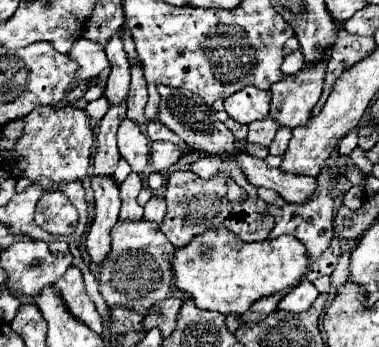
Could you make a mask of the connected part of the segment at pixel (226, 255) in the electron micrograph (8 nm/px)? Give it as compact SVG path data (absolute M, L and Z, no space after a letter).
M207 229L169 255L175 287L187 293L199 309L223 315L243 315L261 297L293 287L305 275L307 259L307 251L291 235L263 243L245 243L227 229Z

